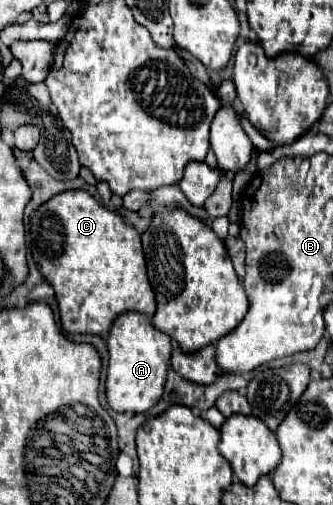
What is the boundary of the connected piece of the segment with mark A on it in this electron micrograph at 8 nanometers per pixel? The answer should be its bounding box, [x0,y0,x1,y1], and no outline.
[107,312,171,412]

